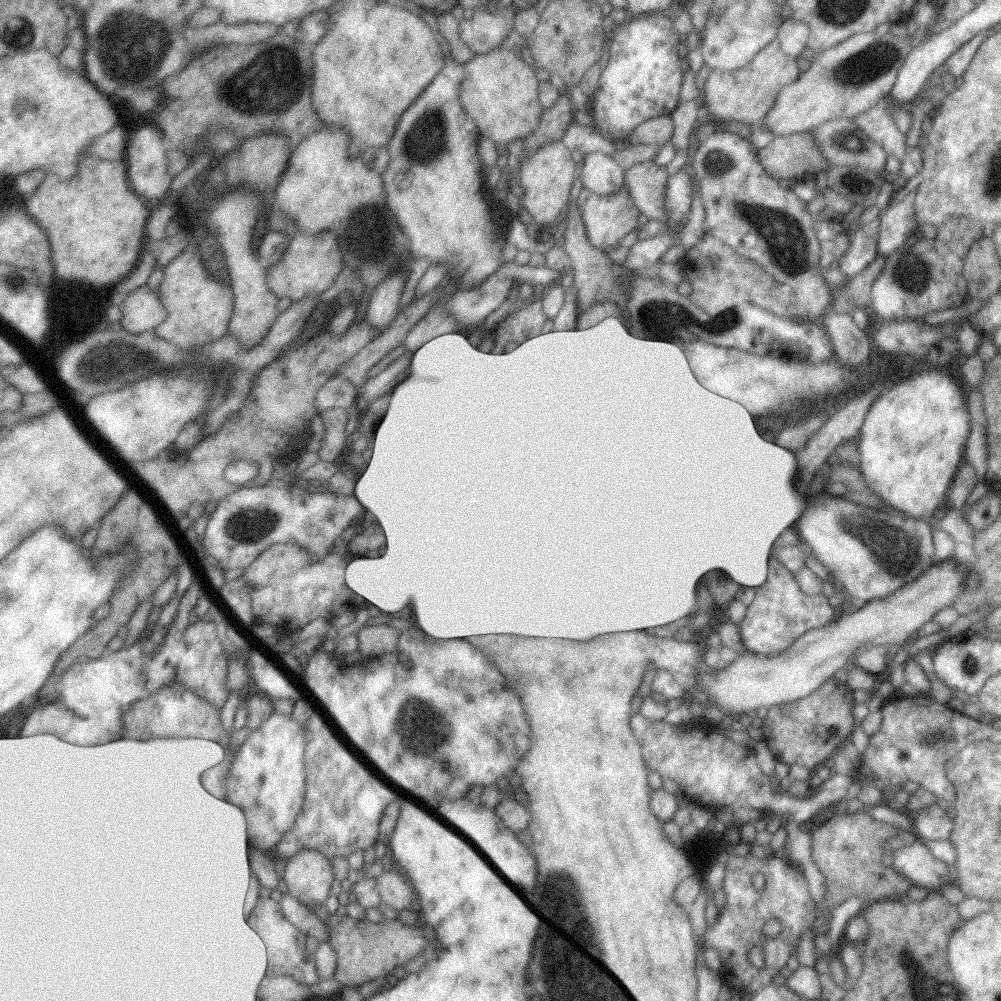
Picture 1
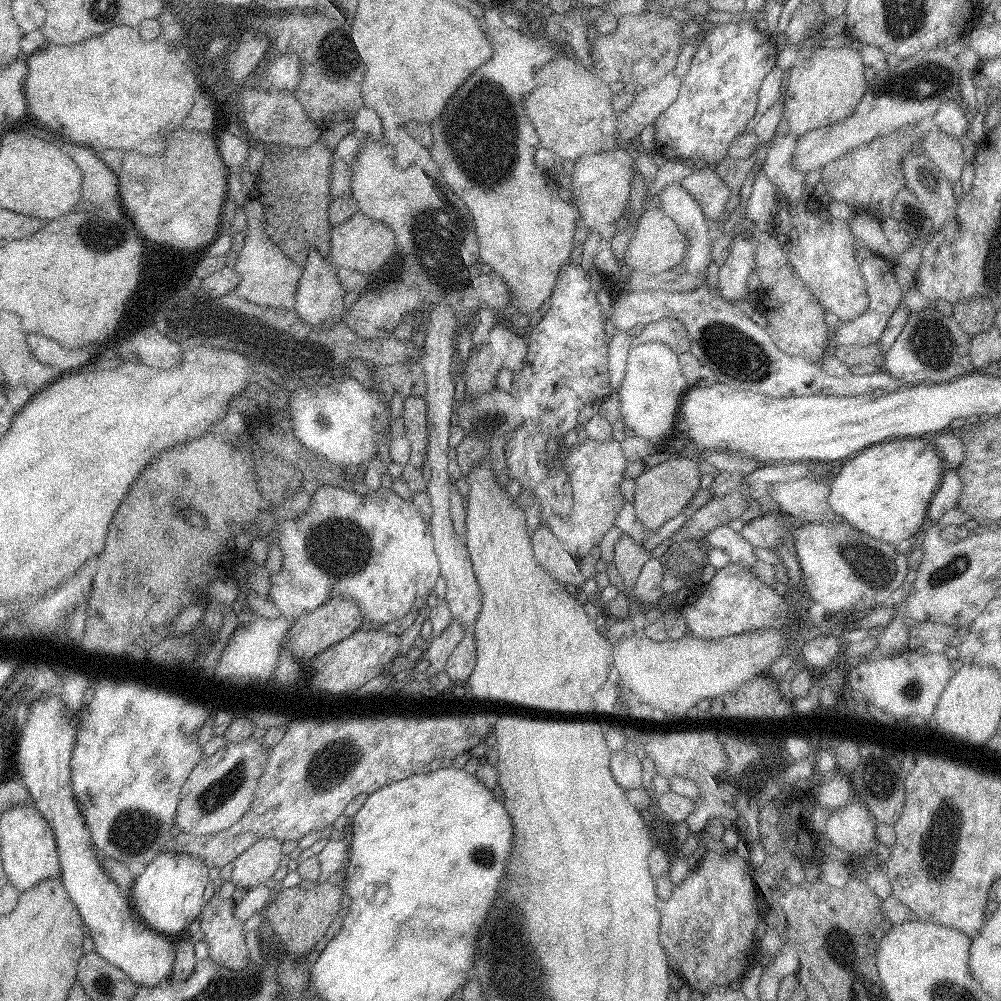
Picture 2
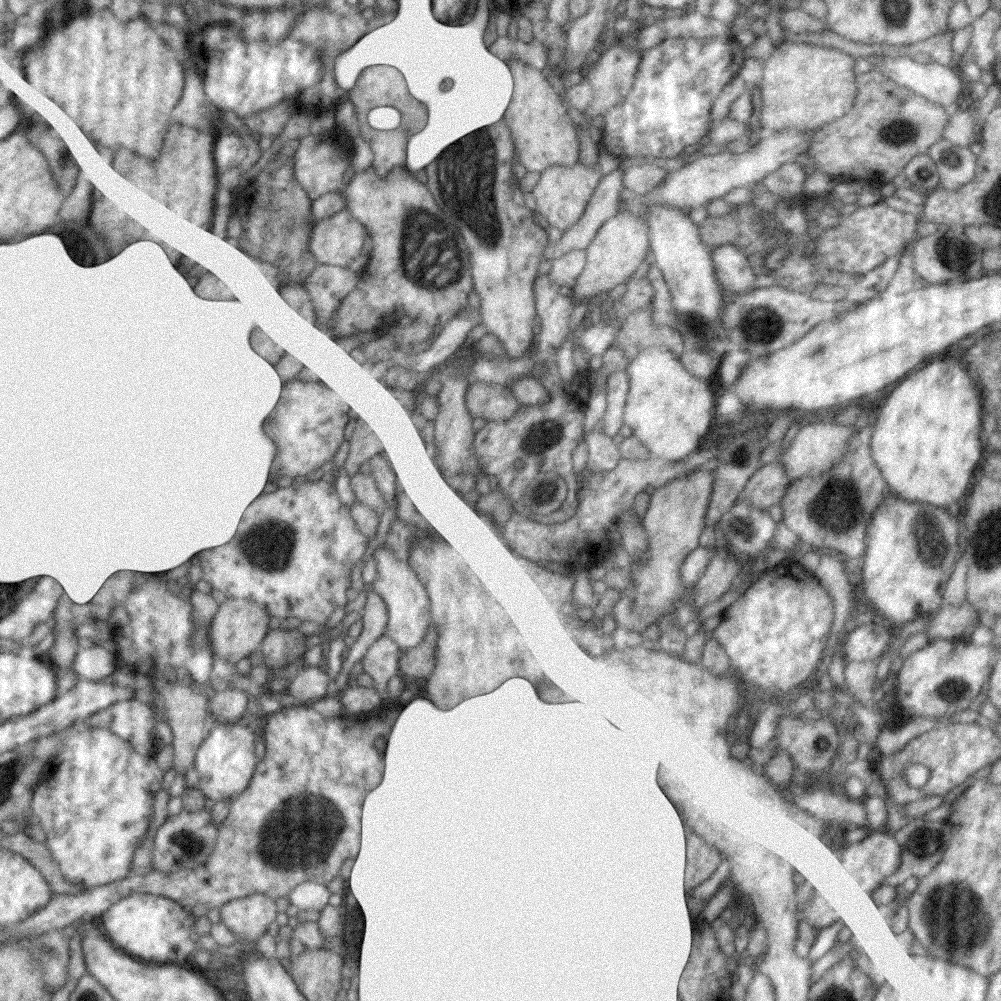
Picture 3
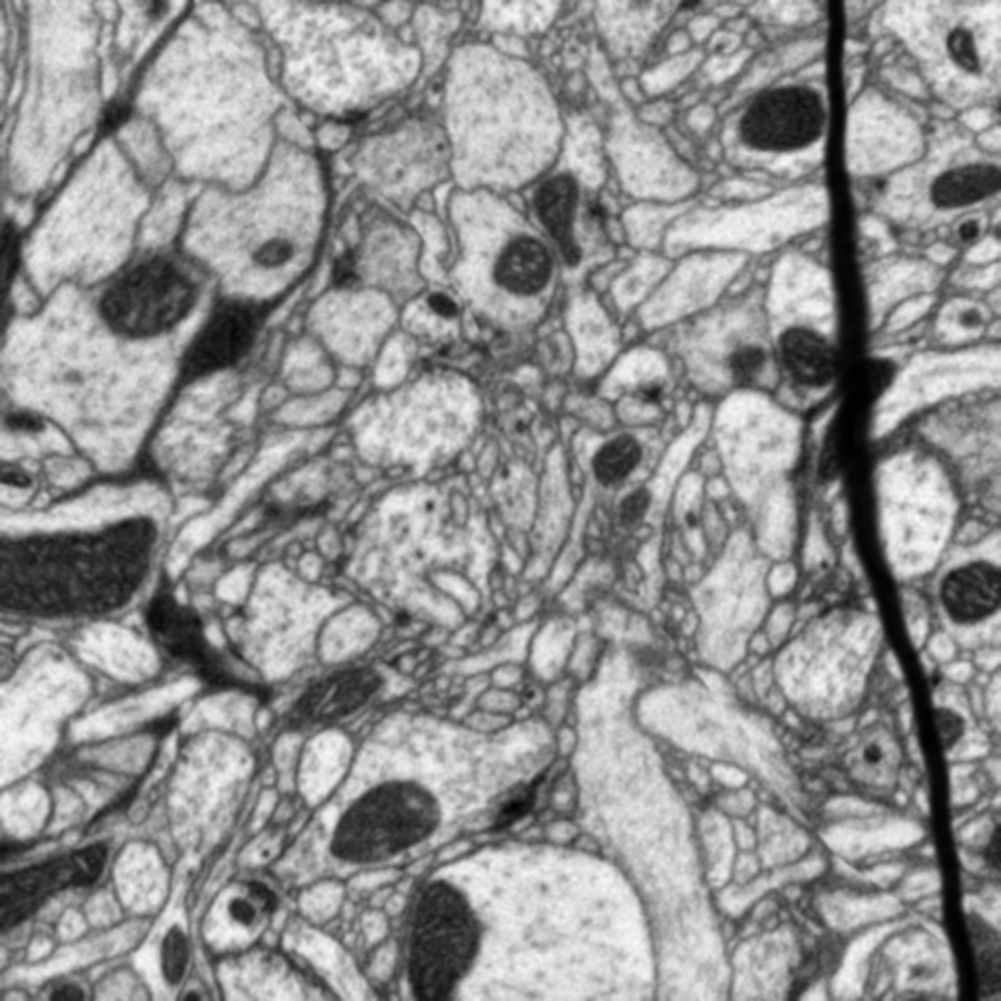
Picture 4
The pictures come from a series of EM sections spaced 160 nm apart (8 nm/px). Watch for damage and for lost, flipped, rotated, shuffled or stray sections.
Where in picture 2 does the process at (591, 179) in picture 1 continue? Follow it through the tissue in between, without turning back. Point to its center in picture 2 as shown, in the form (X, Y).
(686, 212)

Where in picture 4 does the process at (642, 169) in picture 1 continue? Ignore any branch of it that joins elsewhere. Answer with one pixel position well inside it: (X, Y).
(730, 188)

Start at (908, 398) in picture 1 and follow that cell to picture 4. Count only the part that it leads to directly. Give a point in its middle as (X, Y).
(899, 524)

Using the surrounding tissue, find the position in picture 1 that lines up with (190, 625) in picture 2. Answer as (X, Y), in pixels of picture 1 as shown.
(168, 576)

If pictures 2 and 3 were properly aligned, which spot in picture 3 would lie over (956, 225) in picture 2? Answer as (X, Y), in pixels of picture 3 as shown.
(969, 176)

